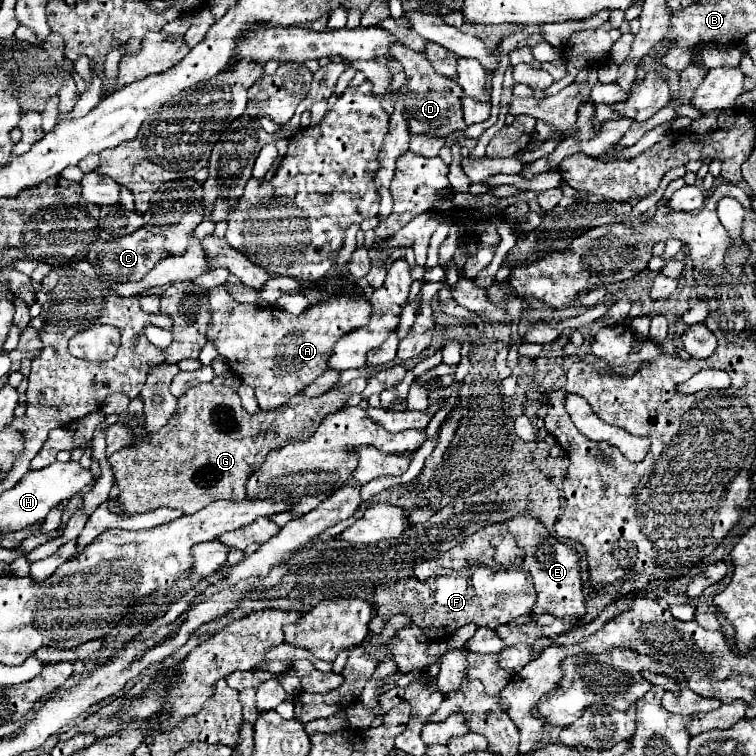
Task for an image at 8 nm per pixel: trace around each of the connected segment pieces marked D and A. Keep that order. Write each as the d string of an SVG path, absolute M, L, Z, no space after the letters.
M399 44L393 46L393 54L397 54L397 60L403 64L405 74L407 74L407 104L405 108L405 120L407 120L407 128L409 134L429 134L429 136L437 136L437 138L447 138L449 134L457 132L457 130L465 130L467 124L463 122L463 108L461 108L461 96L455 96L455 80L449 78L441 78L433 66L429 66L425 54L413 52L407 46Z
M215 286L213 292L209 290L209 328L207 338L215 344L217 352L227 360L229 368L255 390L257 402L261 410L275 410L289 402L291 396L299 394L305 386L317 380L329 364L329 356L337 344L337 340L369 322L371 306L369 298L349 298L349 296L333 296L321 300L317 306L311 306L307 312L295 316L279 308L271 306L257 306L257 304L239 304L235 302L223 286Z

